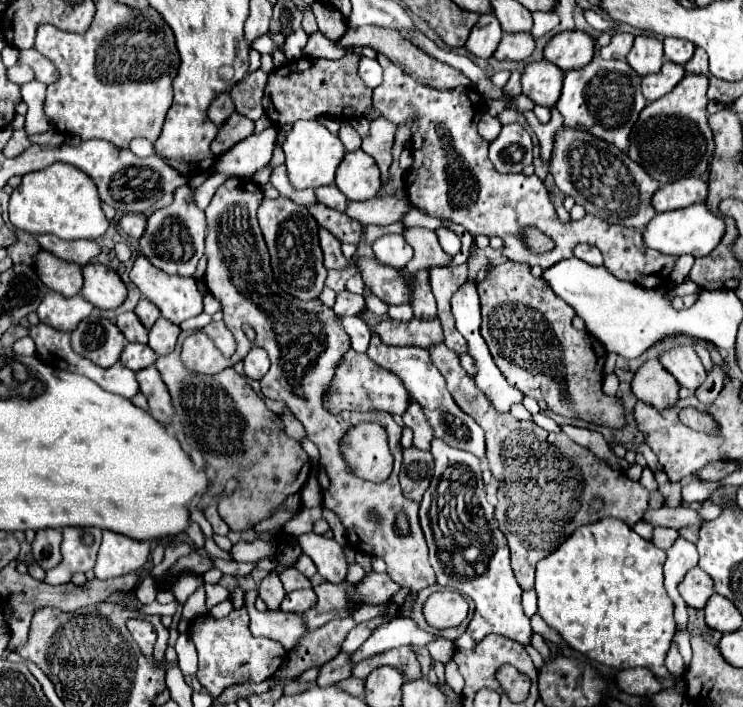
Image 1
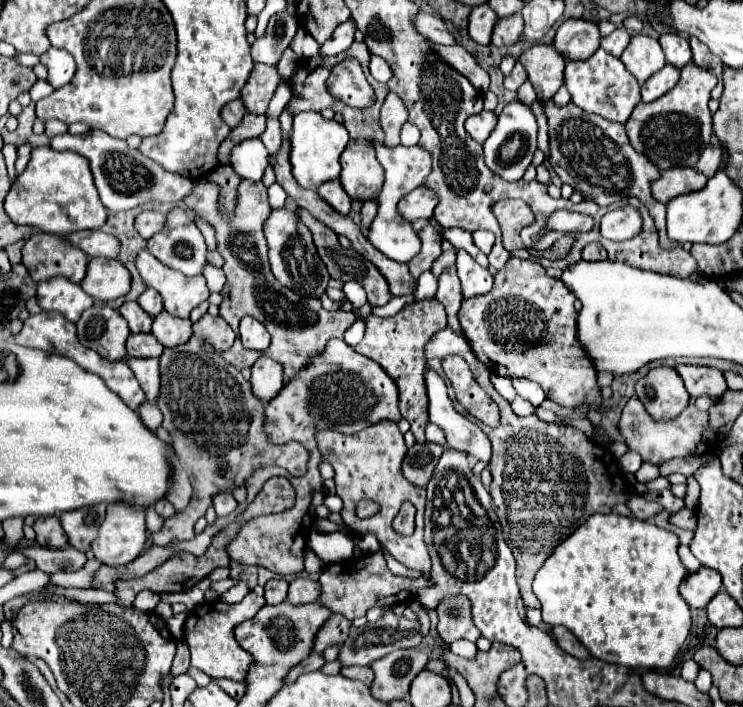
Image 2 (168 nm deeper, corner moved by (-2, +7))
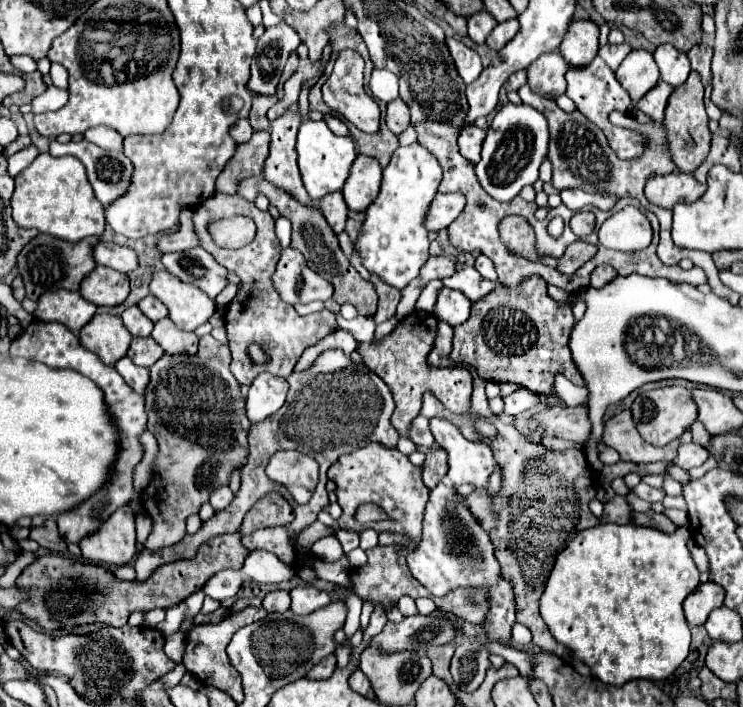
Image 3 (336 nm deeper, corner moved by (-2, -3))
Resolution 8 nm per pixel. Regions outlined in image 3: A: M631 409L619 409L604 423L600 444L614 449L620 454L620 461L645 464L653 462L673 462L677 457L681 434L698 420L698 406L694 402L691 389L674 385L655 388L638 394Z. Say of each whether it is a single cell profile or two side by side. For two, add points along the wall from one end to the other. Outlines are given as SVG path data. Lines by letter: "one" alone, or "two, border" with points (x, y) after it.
A: two, border (630, 409), (634, 426), (645, 440), (654, 445), (661, 446), (672, 439), (678, 439)

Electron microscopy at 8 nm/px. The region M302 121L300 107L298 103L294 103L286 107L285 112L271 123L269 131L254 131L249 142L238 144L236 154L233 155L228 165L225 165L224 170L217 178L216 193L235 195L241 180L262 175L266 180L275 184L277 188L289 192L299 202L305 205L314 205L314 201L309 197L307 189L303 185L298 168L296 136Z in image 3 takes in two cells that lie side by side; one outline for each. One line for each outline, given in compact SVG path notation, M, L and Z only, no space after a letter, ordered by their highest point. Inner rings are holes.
M294 103L286 107L285 112L271 123L270 132L270 149L267 160L264 164L262 176L269 182L275 184L277 188L282 188L294 196L299 202L305 205L314 205L314 201L309 197L307 189L303 185L300 170L298 168L298 155L296 152L296 136L300 125L302 124L302 116L298 103Z
M254 131L249 142L238 144L236 154L217 178L216 193L235 195L241 180L262 175L269 149L269 131Z

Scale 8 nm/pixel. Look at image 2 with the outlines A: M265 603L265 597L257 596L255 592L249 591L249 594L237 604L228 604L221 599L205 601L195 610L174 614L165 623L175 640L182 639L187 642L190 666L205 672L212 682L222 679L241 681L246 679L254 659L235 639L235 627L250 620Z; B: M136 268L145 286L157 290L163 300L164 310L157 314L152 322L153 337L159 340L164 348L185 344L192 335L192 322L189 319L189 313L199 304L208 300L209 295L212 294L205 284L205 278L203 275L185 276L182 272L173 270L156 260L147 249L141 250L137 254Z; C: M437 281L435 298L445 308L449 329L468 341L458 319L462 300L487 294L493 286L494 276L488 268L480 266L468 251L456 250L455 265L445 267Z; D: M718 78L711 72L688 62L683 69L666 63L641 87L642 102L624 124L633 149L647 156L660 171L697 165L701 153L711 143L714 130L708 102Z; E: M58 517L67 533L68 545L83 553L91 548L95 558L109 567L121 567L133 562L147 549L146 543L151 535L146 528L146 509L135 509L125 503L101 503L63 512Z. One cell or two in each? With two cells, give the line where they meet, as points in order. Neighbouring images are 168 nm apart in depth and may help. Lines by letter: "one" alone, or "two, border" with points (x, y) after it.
A: two, border (188, 612), (183, 624), (184, 633), (182, 639)
B: two, border (164, 310), (173, 315), (188, 319)
C: two, border (455, 264), (459, 281), (463, 298)
D: two, border (680, 69), (678, 80), (673, 87), (657, 99), (648, 102), (642, 101)
E: two, border (108, 505), (105, 509), (104, 518), (99, 525), (98, 533), (90, 544), (91, 547)

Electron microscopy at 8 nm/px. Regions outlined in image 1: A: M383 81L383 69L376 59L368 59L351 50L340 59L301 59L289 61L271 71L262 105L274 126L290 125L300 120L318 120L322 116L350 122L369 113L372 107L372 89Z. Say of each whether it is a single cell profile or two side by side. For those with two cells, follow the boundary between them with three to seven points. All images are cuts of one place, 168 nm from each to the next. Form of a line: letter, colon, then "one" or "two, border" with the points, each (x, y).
A: two, border (362, 57), (357, 63), (357, 73), (371, 90)

